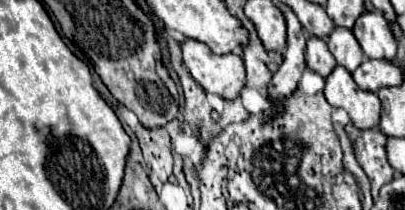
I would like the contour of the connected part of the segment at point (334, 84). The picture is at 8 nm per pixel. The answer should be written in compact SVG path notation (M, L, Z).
M335 66L333 74L325 78L325 98L331 106L345 108L357 128L373 128L379 124L381 102L377 94L361 90L343 66Z

